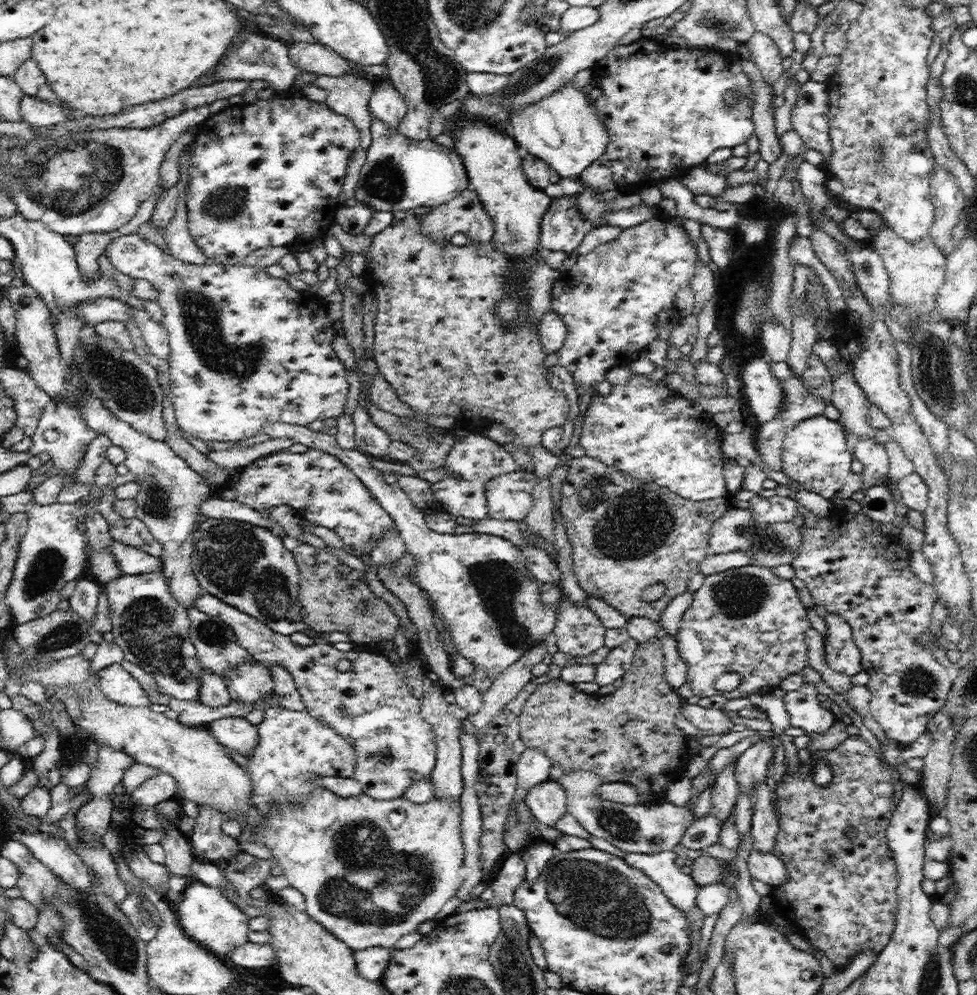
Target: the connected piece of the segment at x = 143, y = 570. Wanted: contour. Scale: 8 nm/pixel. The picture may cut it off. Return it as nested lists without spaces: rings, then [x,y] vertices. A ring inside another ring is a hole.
[[[114,542],[114,555],[117,556],[118,562],[126,575],[140,576],[160,573],[163,569],[160,556],[152,556],[136,548],[126,548],[116,542]]]

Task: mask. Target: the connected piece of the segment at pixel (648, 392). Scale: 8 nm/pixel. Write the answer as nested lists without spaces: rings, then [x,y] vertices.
[[[634,377],[625,385],[613,385],[609,396],[596,398],[586,412],[580,444],[586,454],[599,458],[625,475],[663,486],[684,499],[707,501],[730,496],[723,476],[726,456],[720,450],[720,432],[714,429],[702,412],[690,406],[688,400],[651,379]]]

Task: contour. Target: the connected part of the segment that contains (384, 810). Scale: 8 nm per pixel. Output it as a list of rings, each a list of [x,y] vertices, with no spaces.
[[[12,643],[11,644],[11,651],[9,652],[11,654],[11,664],[16,664],[18,667],[20,667],[20,672],[24,673],[24,677],[27,675],[29,678],[34,678],[36,680],[39,680],[42,685],[48,685],[48,684],[55,684],[56,686],[62,685],[63,683],[68,684],[68,685],[74,685],[76,687],[76,690],[78,690],[78,694],[82,695],[82,701],[80,701],[81,706],[83,707],[83,718],[81,719],[80,726],[78,726],[78,730],[82,732],[82,734],[86,737],[89,737],[91,739],[94,739],[96,742],[98,740],[103,740],[104,742],[107,742],[108,744],[111,744],[116,750],[118,748],[120,750],[127,750],[136,760],[137,762],[140,762],[142,764],[147,764],[148,766],[153,766],[154,768],[158,768],[158,772],[163,772],[166,774],[170,774],[170,776],[177,782],[177,791],[176,791],[176,797],[180,798],[181,800],[188,800],[188,802],[194,802],[196,806],[202,810],[202,809],[210,809],[214,810],[214,812],[218,812],[218,815],[220,815],[220,819],[222,819],[222,822],[225,820],[228,820],[228,818],[239,818],[239,820],[243,820],[243,829],[246,829],[247,834],[251,836],[251,838],[258,842],[258,844],[264,845],[268,851],[270,851],[270,859],[272,862],[277,864],[280,867],[280,872],[281,875],[286,877],[286,880],[289,881],[290,887],[296,888],[299,892],[302,892],[302,895],[305,897],[306,900],[306,910],[308,910],[308,915],[312,917],[312,919],[316,920],[317,922],[320,922],[322,925],[324,925],[336,938],[339,940],[342,940],[352,951],[358,952],[362,950],[367,950],[370,948],[374,947],[380,947],[380,948],[394,948],[395,945],[398,943],[398,940],[401,938],[401,936],[404,936],[405,934],[412,934],[412,932],[418,931],[418,928],[420,928],[421,924],[424,924],[426,921],[430,921],[431,919],[435,919],[436,915],[442,910],[442,907],[448,902],[448,900],[451,900],[452,897],[457,896],[458,892],[460,892],[462,888],[462,884],[466,882],[466,879],[470,878],[470,874],[472,874],[472,869],[468,867],[465,862],[464,862],[464,855],[465,855],[465,849],[463,848],[463,844],[461,841],[461,828],[460,828],[460,817],[458,816],[458,810],[461,810],[458,805],[452,805],[452,803],[444,803],[444,801],[438,801],[438,799],[434,798],[430,800],[430,802],[427,805],[417,805],[414,804],[406,797],[400,797],[394,800],[376,800],[375,798],[372,798],[370,795],[365,795],[364,793],[360,794],[360,796],[357,797],[343,797],[342,795],[336,794],[333,790],[328,790],[327,788],[324,787],[318,787],[314,786],[312,790],[308,790],[306,794],[302,796],[302,798],[293,798],[292,795],[286,794],[286,795],[279,795],[278,798],[272,798],[270,802],[257,802],[257,799],[254,798],[254,793],[256,793],[256,786],[253,783],[253,778],[250,776],[249,771],[246,769],[246,767],[243,767],[242,765],[239,765],[236,763],[233,759],[232,756],[230,756],[230,752],[228,751],[228,748],[226,748],[217,738],[214,736],[213,731],[210,729],[209,725],[200,725],[200,726],[188,726],[186,723],[180,722],[179,719],[170,719],[167,718],[165,715],[163,715],[160,712],[155,712],[154,710],[151,710],[150,707],[129,707],[129,706],[118,706],[112,701],[108,701],[102,693],[100,693],[100,690],[97,688],[97,680],[98,677],[96,675],[90,675],[88,673],[88,666],[90,666],[90,661],[89,660],[84,660],[80,655],[76,655],[70,658],[63,658],[62,660],[59,660],[58,662],[55,662],[52,664],[52,666],[49,667],[42,667],[39,669],[36,669],[35,671],[32,671],[32,669],[28,669],[26,672],[23,672],[22,666],[24,666],[24,659],[20,657],[20,649],[18,649],[17,643]]]

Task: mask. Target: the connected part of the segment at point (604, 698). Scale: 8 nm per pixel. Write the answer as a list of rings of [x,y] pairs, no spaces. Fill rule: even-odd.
[[[657,635],[641,642],[636,649],[632,666],[623,674],[623,684],[609,695],[588,696],[574,691],[569,682],[562,680],[542,683],[526,699],[520,722],[520,739],[526,747],[539,748],[553,762],[563,766],[563,770],[583,768],[603,776],[607,782],[623,782],[639,788],[641,797],[648,805],[652,801],[652,784],[654,780],[662,780],[666,774],[680,766],[680,754],[684,754],[684,731],[674,724],[676,714],[685,706],[681,699],[664,679],[664,655],[662,641]]]

